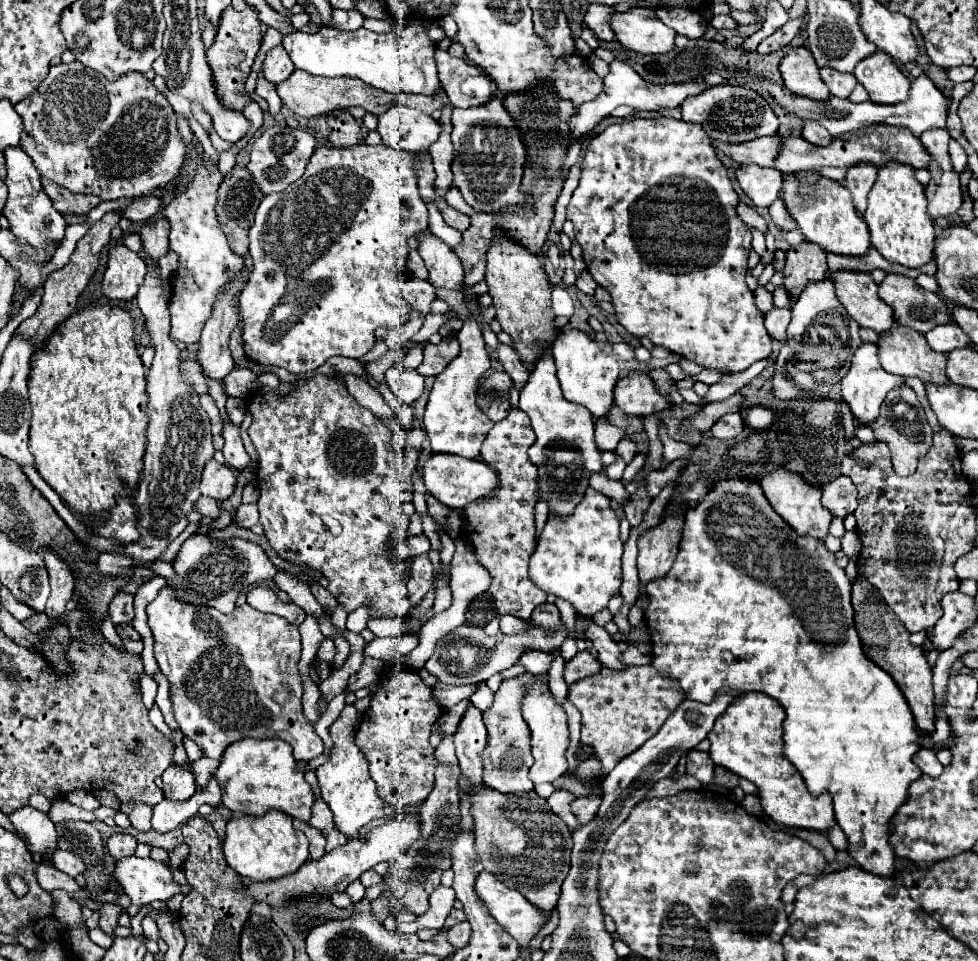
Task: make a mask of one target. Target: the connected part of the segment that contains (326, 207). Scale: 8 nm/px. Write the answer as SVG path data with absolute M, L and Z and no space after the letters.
M354 145L346 149L336 149L336 147L318 147L316 153L310 157L308 169L304 175L288 185L288 189L280 193L270 193L264 197L256 211L256 221L250 229L250 257L254 259L254 271L250 275L250 281L246 283L242 295L240 295L240 311L244 317L244 329L242 329L242 339L244 339L244 351L246 357L262 363L262 365L274 365L274 367L284 367L290 373L304 375L320 365L326 363L332 355L342 355L342 357L362 357L366 355L374 343L374 329L376 327L386 327L386 329L396 329L400 325L406 325L410 321L410 311L408 305L400 293L402 289L402 273L406 271L406 261L408 261L408 239L426 231L428 229L428 209L424 201L420 199L418 185L416 185L416 173L412 169L418 155L414 153L404 153L396 149L388 149L386 145Z

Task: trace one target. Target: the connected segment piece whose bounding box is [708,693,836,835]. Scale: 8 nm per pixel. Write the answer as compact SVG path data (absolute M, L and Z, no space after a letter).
M744 693L716 719L712 733L708 733L712 743L710 757L716 765L730 769L758 787L760 805L774 823L786 829L808 829L826 835L836 825L830 797L812 797L798 769L784 757L782 717L784 709L776 699L764 693Z

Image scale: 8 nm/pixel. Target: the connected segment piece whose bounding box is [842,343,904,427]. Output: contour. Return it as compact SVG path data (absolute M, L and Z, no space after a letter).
M864 343L860 345L860 349L856 349L854 357L852 357L852 365L850 371L846 373L846 377L842 379L842 399L848 403L856 425L872 425L878 415L880 415L880 405L884 403L886 395L890 389L894 389L896 385L904 385L904 377L898 375L890 375L880 367L878 361L878 353L876 353L876 345L874 343Z

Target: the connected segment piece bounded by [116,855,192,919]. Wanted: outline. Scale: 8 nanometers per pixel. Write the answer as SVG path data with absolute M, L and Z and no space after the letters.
M124 857L116 863L116 879L124 893L132 899L128 909L130 919L142 909L142 905L152 901L168 901L178 893L188 895L192 891L192 885L178 885L170 869L150 857Z

